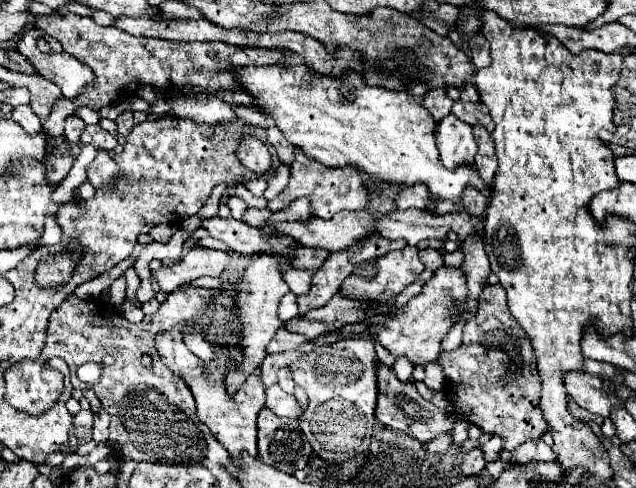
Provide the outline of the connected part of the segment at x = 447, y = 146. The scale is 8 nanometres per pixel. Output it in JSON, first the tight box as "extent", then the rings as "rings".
{"extent":[437,113,477,169],"rings":[[[453,113],[447,115],[445,119],[439,121],[439,129],[437,129],[437,147],[439,147],[439,157],[443,161],[443,165],[447,169],[453,169],[457,165],[463,163],[473,163],[473,155],[477,153],[477,143],[473,139],[473,127],[463,123],[461,119],[457,119]]]}

